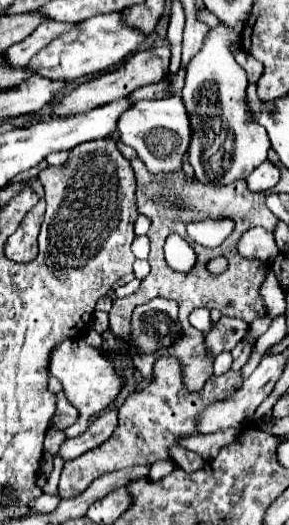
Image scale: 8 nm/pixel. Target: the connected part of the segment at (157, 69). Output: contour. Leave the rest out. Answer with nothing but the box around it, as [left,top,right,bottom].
[51,46,171,116]

